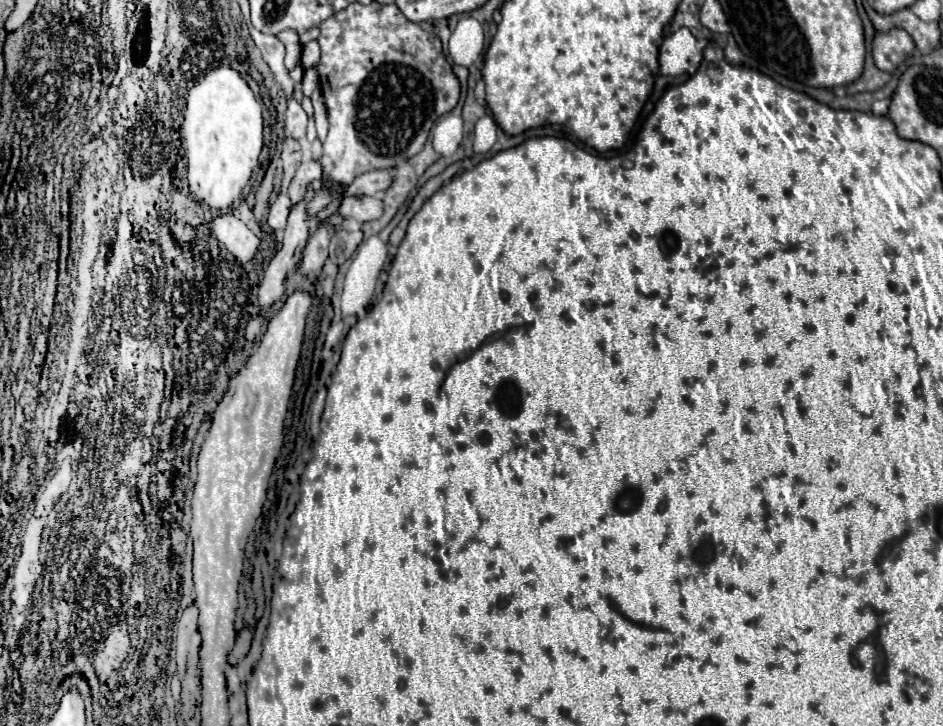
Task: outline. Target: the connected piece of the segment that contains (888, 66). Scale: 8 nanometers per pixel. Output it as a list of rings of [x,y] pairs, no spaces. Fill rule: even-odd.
[[[892,29],[890,33],[878,33],[872,51],[876,67],[880,67],[886,73],[894,73],[898,65],[902,65],[914,51],[912,37],[902,29]]]

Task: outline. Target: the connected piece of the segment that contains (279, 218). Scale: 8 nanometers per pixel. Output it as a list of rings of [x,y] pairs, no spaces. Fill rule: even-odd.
[[[280,193],[276,197],[276,201],[270,205],[270,213],[268,213],[268,225],[272,229],[284,229],[286,227],[286,219],[288,219],[288,213],[290,213],[290,207],[292,207],[292,201],[288,195]]]

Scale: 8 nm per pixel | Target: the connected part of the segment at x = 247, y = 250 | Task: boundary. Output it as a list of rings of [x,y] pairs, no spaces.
[[[232,211],[218,215],[212,221],[212,231],[218,241],[224,243],[226,249],[234,255],[234,259],[242,265],[252,261],[260,247],[260,239],[240,219],[236,219]]]

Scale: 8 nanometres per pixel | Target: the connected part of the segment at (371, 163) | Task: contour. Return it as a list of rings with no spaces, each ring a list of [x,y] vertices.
[[[372,1],[370,5],[352,3],[320,23],[318,43],[322,57],[316,69],[320,75],[320,89],[330,123],[322,153],[322,187],[326,189],[326,183],[330,183],[336,197],[332,197],[332,201],[316,215],[320,225],[316,233],[308,239],[302,253],[300,269],[304,277],[312,281],[322,275],[324,263],[328,259],[328,243],[334,237],[334,227],[326,223],[326,219],[338,213],[338,207],[342,203],[342,191],[360,173],[396,167],[400,161],[406,161],[408,157],[420,153],[422,145],[428,139],[432,123],[440,115],[452,111],[460,99],[460,83],[442,53],[442,43],[436,37],[434,27],[428,21],[408,21],[396,5],[380,5],[378,1]]]

